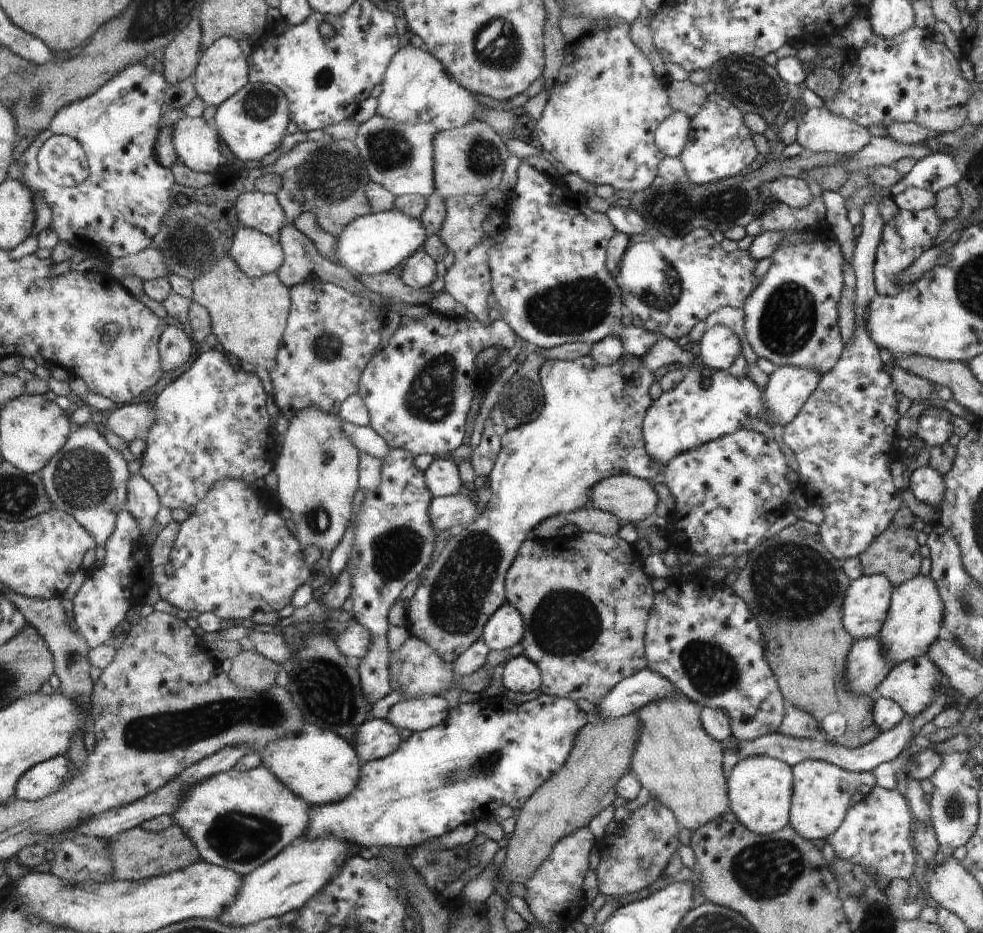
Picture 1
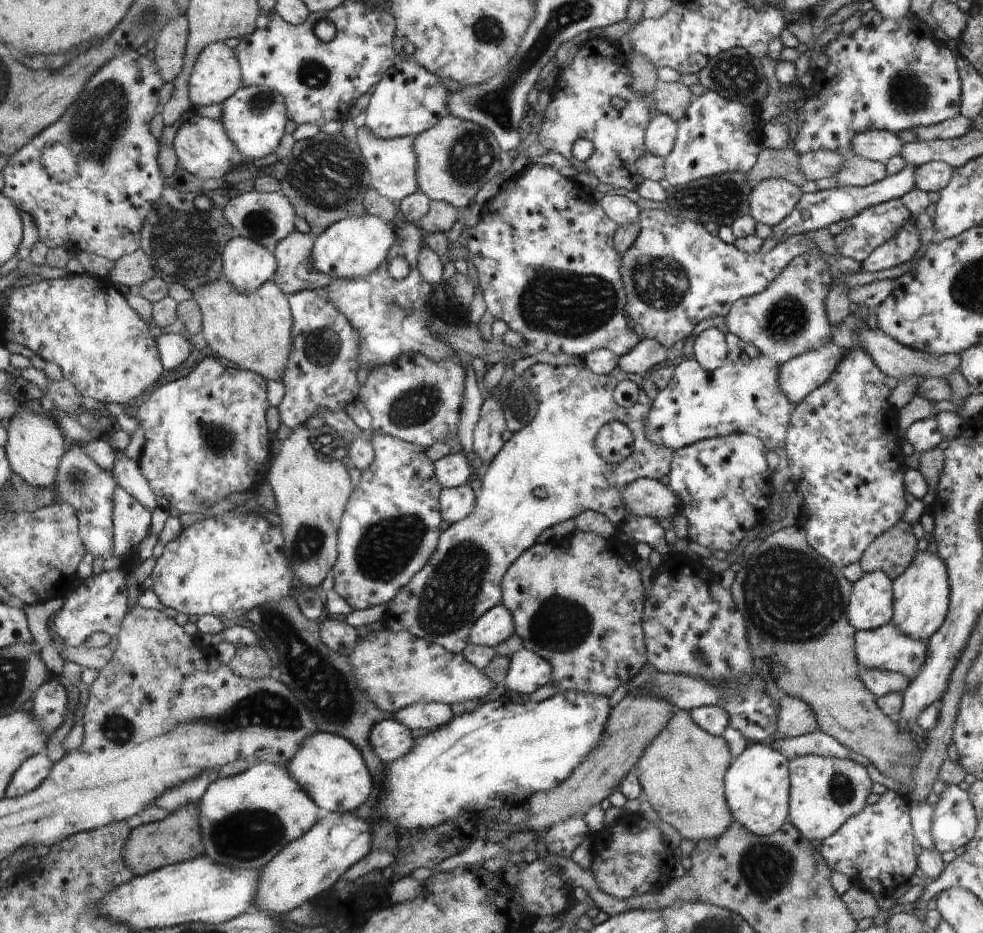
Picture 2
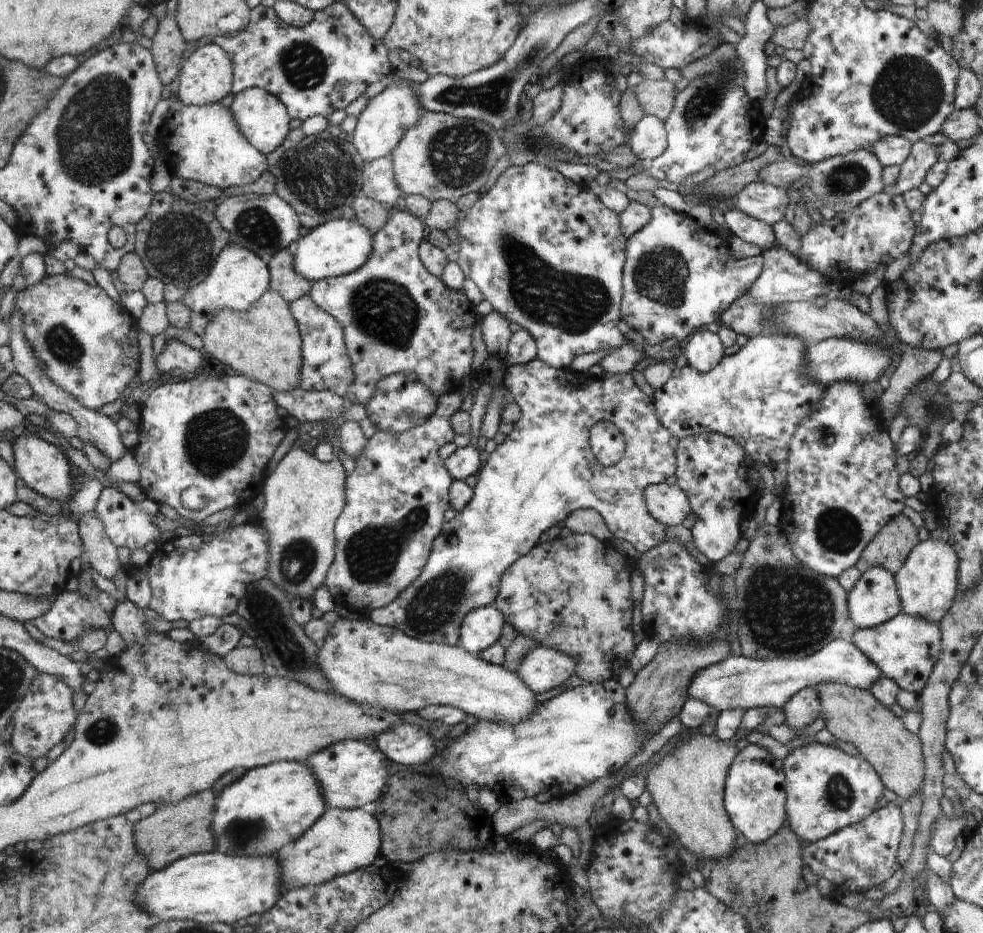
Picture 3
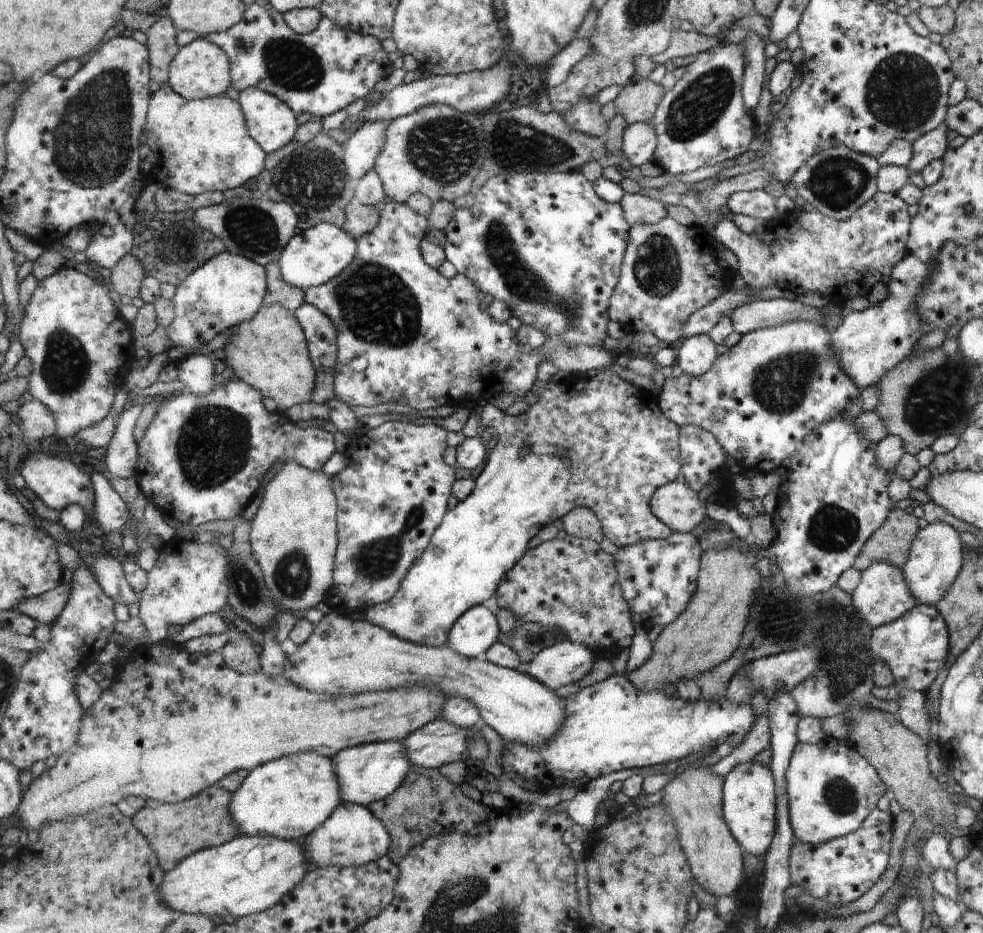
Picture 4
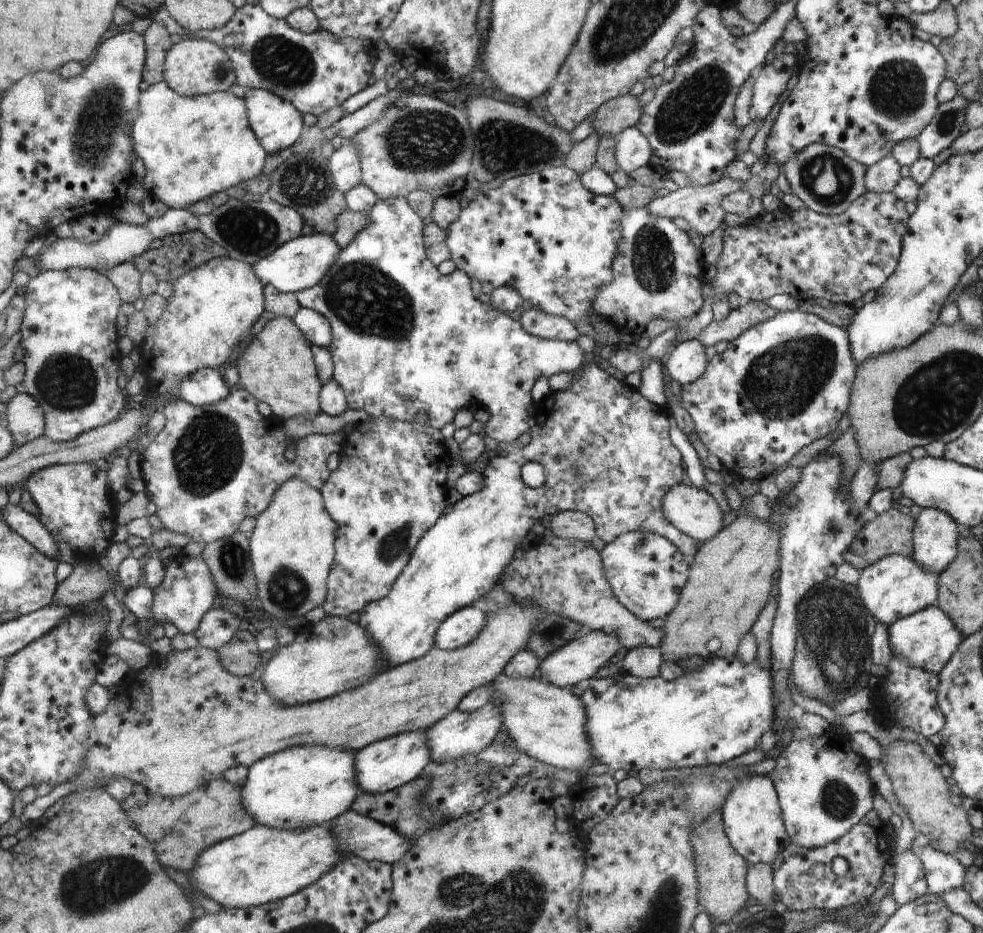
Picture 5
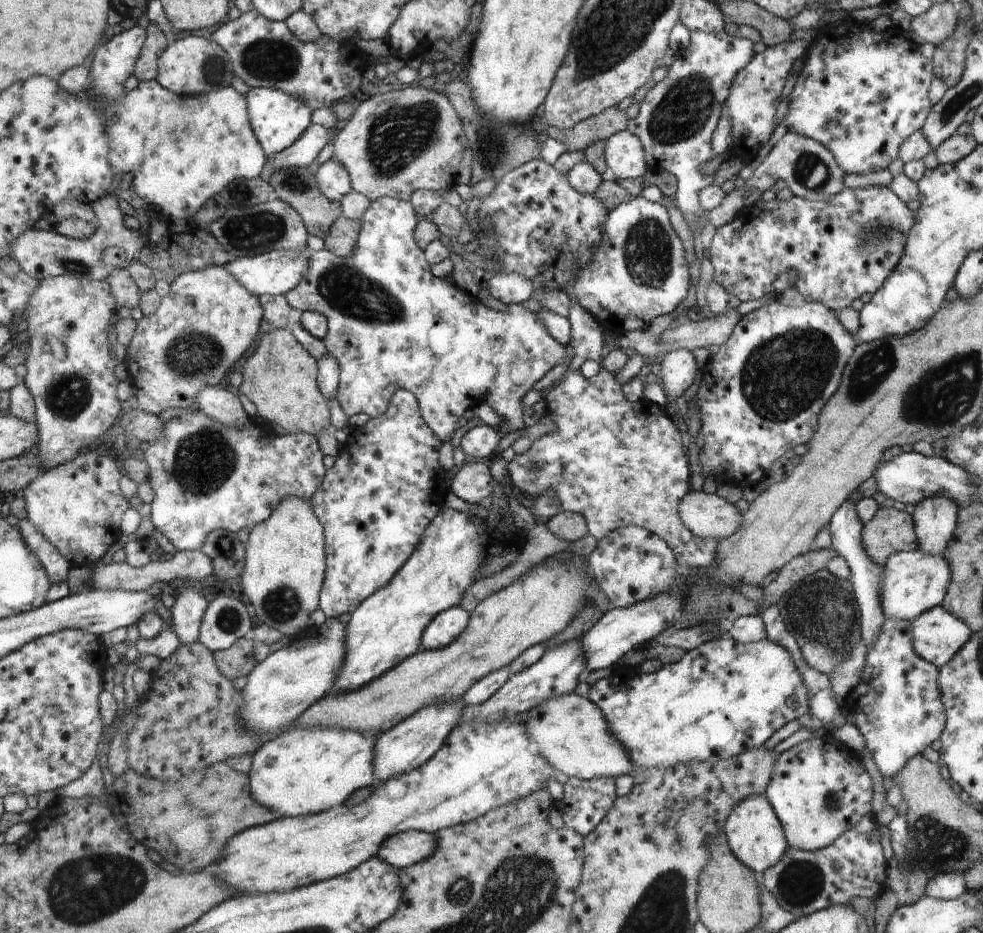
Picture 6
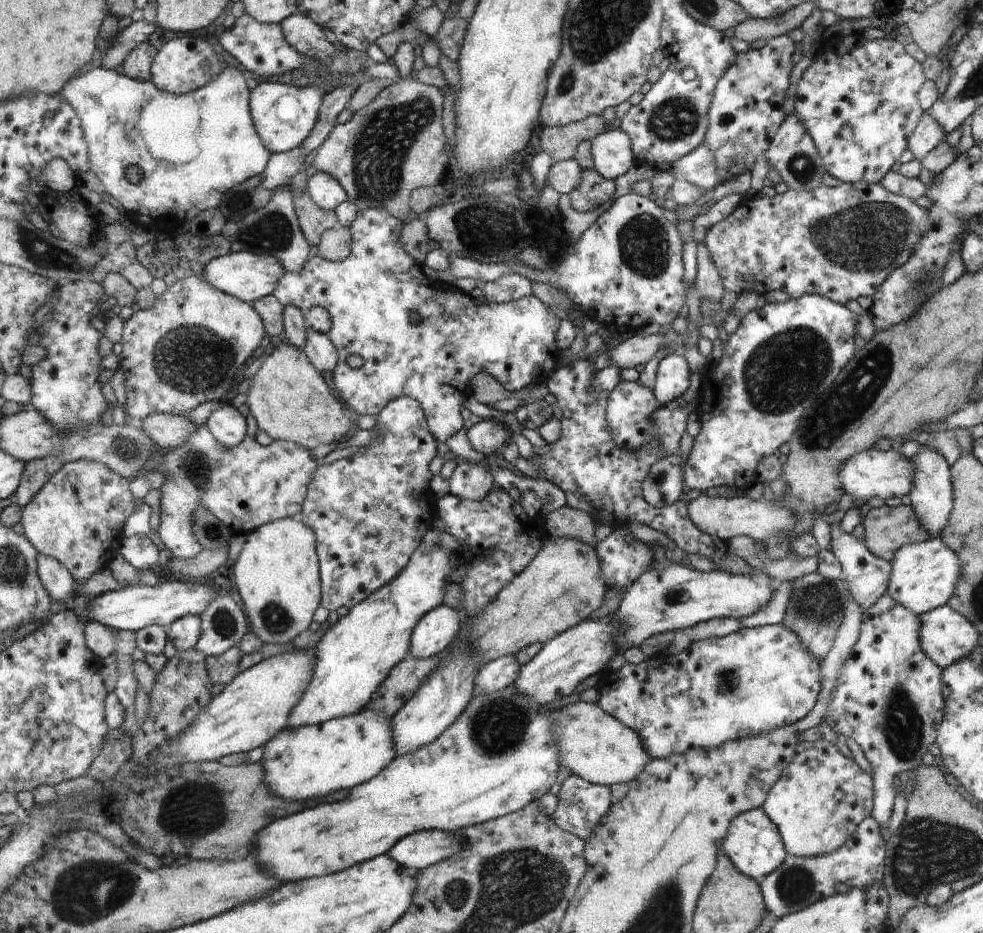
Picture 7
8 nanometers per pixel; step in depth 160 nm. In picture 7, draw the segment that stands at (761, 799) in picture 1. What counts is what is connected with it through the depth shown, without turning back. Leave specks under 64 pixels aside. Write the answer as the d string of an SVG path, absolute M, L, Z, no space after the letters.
M762 807L750 809L733 818L732 824L729 826L729 833L720 850L729 856L742 874L748 875L758 882L785 861L787 851L780 831Z

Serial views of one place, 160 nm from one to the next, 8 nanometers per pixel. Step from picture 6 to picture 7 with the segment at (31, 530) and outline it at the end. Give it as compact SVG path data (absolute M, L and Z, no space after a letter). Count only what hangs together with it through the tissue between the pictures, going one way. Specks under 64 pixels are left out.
M45 554L38 556L37 570L50 598L56 602L67 602L67 606L71 607L71 596L76 591L72 573L61 562Z

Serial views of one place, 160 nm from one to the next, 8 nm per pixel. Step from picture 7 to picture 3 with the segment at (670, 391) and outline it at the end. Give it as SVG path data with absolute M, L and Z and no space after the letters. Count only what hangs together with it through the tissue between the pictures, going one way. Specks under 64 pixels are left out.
M707 329L698 330L689 338L685 350L688 365L703 373L712 370L724 356L725 346L720 337Z

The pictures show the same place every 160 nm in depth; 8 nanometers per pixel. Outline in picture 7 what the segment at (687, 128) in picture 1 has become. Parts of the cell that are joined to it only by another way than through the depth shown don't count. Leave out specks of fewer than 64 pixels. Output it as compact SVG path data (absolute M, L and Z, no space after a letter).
M614 125L592 140L591 153L595 168L605 179L617 179L636 164L629 134Z

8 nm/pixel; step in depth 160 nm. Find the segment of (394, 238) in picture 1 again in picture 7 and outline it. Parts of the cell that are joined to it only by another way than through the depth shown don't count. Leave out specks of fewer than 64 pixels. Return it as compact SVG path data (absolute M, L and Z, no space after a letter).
M231 250L228 254L210 261L203 275L217 289L252 304L262 297L274 294L274 290L276 290L278 282L283 278L285 272L283 264L276 257Z

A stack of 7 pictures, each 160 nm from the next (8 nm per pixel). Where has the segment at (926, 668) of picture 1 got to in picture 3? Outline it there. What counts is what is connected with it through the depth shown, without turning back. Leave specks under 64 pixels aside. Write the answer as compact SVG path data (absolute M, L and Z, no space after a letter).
M847 637L834 639L816 653L803 659L774 656L772 659L753 659L730 654L726 658L700 670L688 688L688 698L709 704L716 712L762 706L783 706L799 690L818 687L820 683L842 683L869 691L881 680L883 672L870 662Z

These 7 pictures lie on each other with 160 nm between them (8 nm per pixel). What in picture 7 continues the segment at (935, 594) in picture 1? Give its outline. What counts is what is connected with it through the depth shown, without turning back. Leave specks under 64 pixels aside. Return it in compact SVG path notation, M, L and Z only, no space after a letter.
M922 446L921 452L912 458L915 464L914 484L910 492L911 505L917 510L922 526L930 531L931 538L940 537L954 513L955 494L952 467L947 460L930 447Z

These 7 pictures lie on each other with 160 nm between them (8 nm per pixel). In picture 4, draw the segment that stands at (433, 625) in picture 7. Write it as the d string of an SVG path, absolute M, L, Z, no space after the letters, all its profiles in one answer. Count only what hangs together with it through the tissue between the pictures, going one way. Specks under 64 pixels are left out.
M473 606L456 620L446 646L465 657L481 658L500 640L498 618L484 606Z

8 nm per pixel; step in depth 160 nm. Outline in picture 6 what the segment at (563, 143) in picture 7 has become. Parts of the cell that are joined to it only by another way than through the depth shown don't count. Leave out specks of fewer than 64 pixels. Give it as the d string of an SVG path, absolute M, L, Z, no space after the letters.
M610 107L572 128L560 129L549 126L548 134L554 140L563 142L568 151L584 151L593 142L607 141L618 131L626 131L629 120L626 110Z

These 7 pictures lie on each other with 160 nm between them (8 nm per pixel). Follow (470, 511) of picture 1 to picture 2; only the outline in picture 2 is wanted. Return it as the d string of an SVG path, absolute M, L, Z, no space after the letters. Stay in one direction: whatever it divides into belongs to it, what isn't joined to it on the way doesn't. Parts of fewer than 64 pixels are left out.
M470 483L456 488L442 489L440 494L442 518L445 518L448 524L460 522L470 514L475 498L476 495Z

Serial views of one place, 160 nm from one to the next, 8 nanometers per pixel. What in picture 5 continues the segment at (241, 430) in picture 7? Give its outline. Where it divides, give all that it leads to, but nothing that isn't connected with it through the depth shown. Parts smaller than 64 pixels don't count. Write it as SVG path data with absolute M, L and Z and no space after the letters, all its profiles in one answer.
M200 369L189 374L181 382L179 397L187 403L203 407L224 400L232 387L224 381L223 372L218 369Z

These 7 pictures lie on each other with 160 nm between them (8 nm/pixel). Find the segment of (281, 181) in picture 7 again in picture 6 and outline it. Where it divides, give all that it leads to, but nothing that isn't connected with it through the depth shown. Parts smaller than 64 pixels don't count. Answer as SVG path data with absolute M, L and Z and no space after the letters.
M317 123L311 124L288 149L270 156L275 171L292 167L308 167L314 158L322 152L322 148L332 142L337 128L326 127Z

